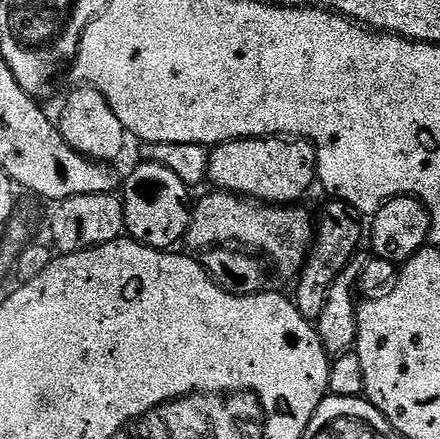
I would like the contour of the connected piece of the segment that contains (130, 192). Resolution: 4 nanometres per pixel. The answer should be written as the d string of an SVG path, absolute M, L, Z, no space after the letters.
M148 160L142 162L142 166L135 167L133 175L123 182L125 229L128 237L135 242L156 250L169 250L189 233L191 190L183 184L183 180L179 180L179 176L175 176L175 172L171 172L171 168L163 168Z

